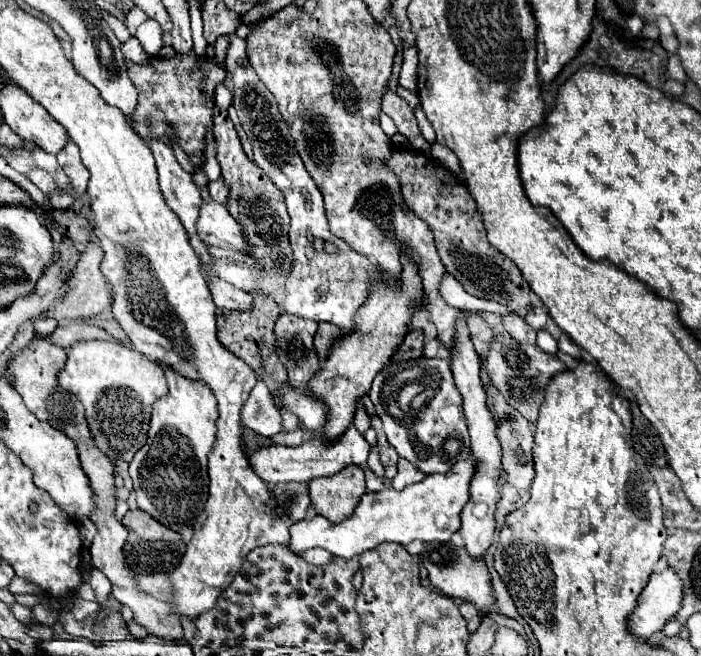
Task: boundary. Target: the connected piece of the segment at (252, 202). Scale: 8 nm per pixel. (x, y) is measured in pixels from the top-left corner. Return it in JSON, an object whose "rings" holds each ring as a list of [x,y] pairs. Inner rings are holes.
{"rings":[[[213,120],[213,132],[217,140],[217,162],[221,166],[221,178],[225,180],[229,188],[229,196],[225,202],[225,208],[231,216],[239,222],[245,242],[247,242],[247,256],[257,262],[255,270],[267,272],[273,270],[279,276],[291,274],[291,244],[289,244],[289,214],[285,208],[285,198],[281,190],[263,174],[263,170],[249,160],[249,156],[243,152],[241,140],[237,136],[237,130],[231,120]]]}

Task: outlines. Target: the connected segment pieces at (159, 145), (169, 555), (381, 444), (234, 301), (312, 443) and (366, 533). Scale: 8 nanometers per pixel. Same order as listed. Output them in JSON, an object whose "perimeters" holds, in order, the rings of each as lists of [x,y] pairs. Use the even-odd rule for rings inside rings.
{"perimeters":[[[[147,142],[155,162],[157,162],[157,172],[159,172],[159,184],[163,190],[163,196],[169,204],[169,208],[179,216],[179,220],[183,222],[191,244],[195,248],[197,254],[201,254],[201,264],[205,270],[209,270],[209,262],[207,262],[207,252],[203,252],[205,244],[203,240],[199,240],[199,236],[195,236],[195,220],[199,216],[199,204],[201,204],[201,194],[199,188],[195,186],[193,178],[189,172],[185,172],[175,154],[173,148],[163,144],[163,142]]],[[[129,510],[123,518],[123,526],[129,532],[127,542],[123,546],[123,556],[135,574],[169,574],[179,564],[185,552],[185,542],[181,540],[181,534],[159,524],[143,510]]],[[[373,418],[371,420],[371,426],[377,430],[377,448],[379,448],[379,454],[381,454],[381,464],[385,468],[385,478],[393,478],[397,474],[397,452],[391,448],[391,444],[387,442],[383,430],[381,430],[381,420],[379,418]]],[[[211,276],[209,278],[209,292],[217,308],[231,308],[231,310],[243,310],[251,308],[251,294],[235,288],[233,284],[227,284],[225,280]]],[[[349,426],[347,432],[335,442],[323,442],[321,438],[313,436],[313,438],[305,440],[299,446],[277,446],[277,444],[261,446],[261,448],[257,448],[253,452],[247,452],[247,460],[251,462],[251,468],[259,474],[259,478],[269,482],[269,484],[277,484],[277,482],[309,482],[309,480],[319,478],[319,476],[335,474],[341,468],[345,468],[345,464],[365,466],[369,450],[371,450],[371,446],[363,438],[363,434],[359,434],[353,426]]],[[[469,456],[465,460],[459,460],[449,472],[429,474],[427,480],[411,484],[403,490],[389,488],[379,492],[365,492],[353,514],[339,524],[333,524],[319,514],[313,518],[293,522],[289,528],[291,532],[289,548],[295,554],[301,554],[303,550],[309,548],[325,548],[333,556],[349,560],[383,542],[399,542],[399,544],[409,544],[413,540],[447,542],[451,534],[459,530],[459,514],[469,500],[469,484],[475,474],[475,464],[477,464],[475,458]]]]}

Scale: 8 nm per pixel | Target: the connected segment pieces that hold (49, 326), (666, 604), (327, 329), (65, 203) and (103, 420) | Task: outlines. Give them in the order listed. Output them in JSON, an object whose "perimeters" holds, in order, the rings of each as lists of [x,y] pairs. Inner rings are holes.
{"perimeters":[[[[39,318],[39,320],[35,320],[34,329],[37,334],[43,334],[43,336],[51,334],[59,326],[59,322],[55,318]],[[39,320],[43,320],[43,322],[39,322]]],[[[671,568],[661,574],[653,574],[629,616],[629,632],[641,640],[661,632],[665,622],[681,608],[681,588],[683,582],[675,572],[671,572]]],[[[327,322],[319,324],[319,330],[315,334],[315,348],[317,348],[317,352],[319,352],[321,358],[327,356],[333,340],[337,340],[339,334],[341,334],[341,330],[335,324],[327,324]]],[[[55,190],[53,194],[47,194],[47,198],[55,208],[71,208],[75,202],[75,198],[71,194],[65,194],[63,190]]],[[[85,340],[85,342],[73,342],[67,348],[67,360],[65,366],[57,372],[59,386],[73,396],[79,398],[79,402],[85,406],[85,418],[89,422],[89,430],[93,434],[93,440],[97,448],[107,454],[111,460],[125,460],[131,462],[135,452],[145,444],[149,420],[151,420],[151,406],[159,396],[167,394],[167,380],[163,374],[163,368],[149,360],[147,356],[139,354],[133,348],[121,346],[117,342],[107,340]]]]}

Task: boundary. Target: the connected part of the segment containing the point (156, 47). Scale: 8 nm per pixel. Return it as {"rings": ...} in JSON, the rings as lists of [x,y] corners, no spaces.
{"rings":[[[151,18],[145,20],[145,22],[137,28],[135,36],[139,38],[139,42],[141,42],[141,46],[143,46],[143,50],[145,50],[147,54],[159,54],[159,50],[163,48],[161,28],[159,28],[159,24],[157,24],[155,20],[151,20]]]}

